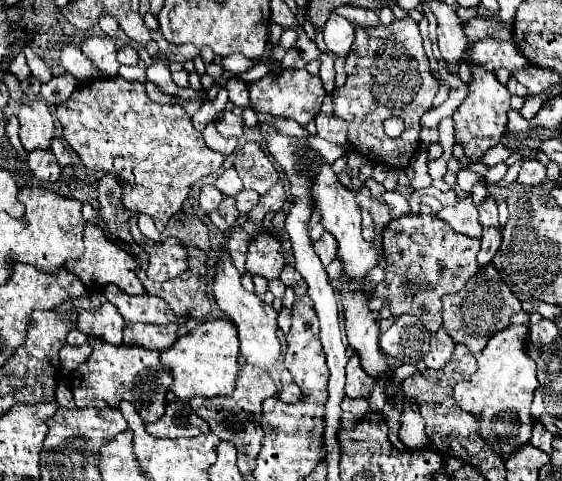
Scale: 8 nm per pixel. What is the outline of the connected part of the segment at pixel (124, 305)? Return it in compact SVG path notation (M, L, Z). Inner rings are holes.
M107 285L103 289L105 297L109 303L117 307L121 317L131 323L153 323L153 325L163 325L163 323L183 323L185 319L173 315L169 305L153 295L137 295L131 297L123 293L117 285Z

